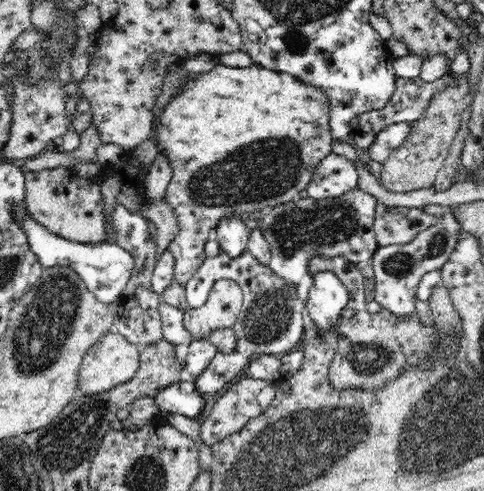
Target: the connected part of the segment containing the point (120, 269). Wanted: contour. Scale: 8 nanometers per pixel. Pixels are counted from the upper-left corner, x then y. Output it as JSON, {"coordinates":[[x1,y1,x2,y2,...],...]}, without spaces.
{"coordinates":[[30,213,21,221,21,228,26,234,30,250,36,254,43,268,60,265,72,269,98,301,104,304,116,303,128,286,135,269,135,258,117,243,104,241,98,244,83,244,64,239,36,222]]}

